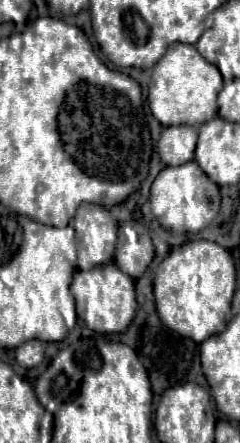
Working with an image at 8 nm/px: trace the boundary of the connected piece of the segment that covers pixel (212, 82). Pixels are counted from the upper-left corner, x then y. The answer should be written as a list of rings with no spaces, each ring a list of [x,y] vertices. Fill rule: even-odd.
[[[172,44],[164,58],[154,66],[152,80],[148,86],[148,104],[154,114],[154,118],[162,126],[200,126],[218,114],[216,96],[222,90],[222,78],[220,70],[206,62],[196,46],[192,44]]]

